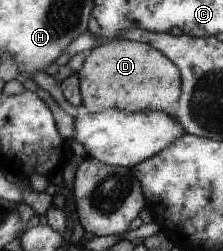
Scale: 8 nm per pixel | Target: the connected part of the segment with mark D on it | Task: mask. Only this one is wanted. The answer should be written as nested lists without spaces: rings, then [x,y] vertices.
[[[117,39],[94,49],[86,56],[84,65],[77,75],[81,82],[83,110],[94,112],[94,114],[104,112],[108,108],[130,113],[164,110],[164,112],[175,114],[182,95],[180,68],[154,46],[139,41]]]

